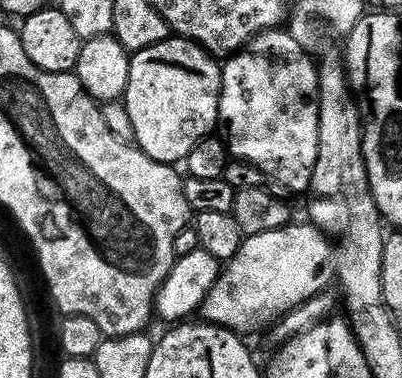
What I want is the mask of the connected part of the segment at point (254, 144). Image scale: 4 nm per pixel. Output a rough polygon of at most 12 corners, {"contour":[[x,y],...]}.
{"contour":[[287,29],[223,63],[233,159],[294,192],[318,160],[318,66]]}

